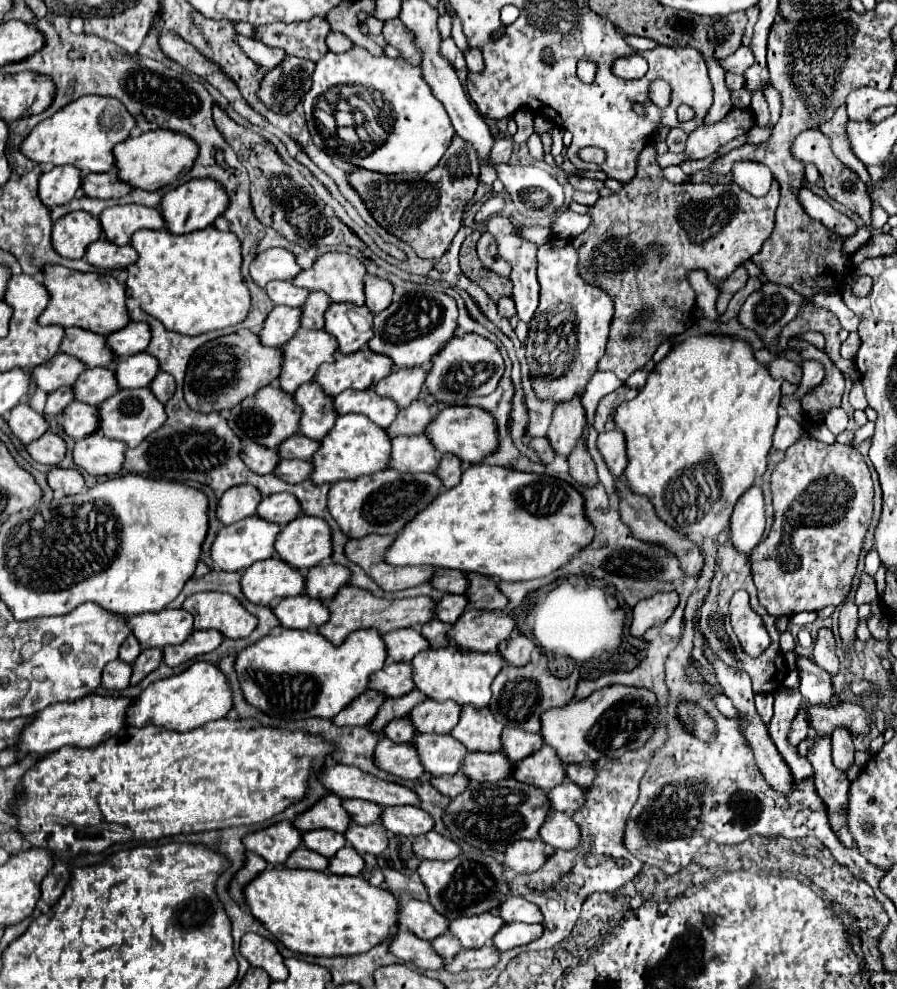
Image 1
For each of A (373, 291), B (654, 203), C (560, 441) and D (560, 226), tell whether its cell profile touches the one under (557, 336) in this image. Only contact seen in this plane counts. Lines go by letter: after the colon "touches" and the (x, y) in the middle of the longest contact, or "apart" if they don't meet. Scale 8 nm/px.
A: apart
B: touches (601, 290)
C: touches (567, 402)
D: touches (561, 237)

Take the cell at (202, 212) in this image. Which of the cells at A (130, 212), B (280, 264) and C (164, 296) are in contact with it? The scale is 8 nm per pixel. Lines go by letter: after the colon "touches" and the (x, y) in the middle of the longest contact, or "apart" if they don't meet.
A: touches (162, 217)
B: apart
C: touches (186, 233)

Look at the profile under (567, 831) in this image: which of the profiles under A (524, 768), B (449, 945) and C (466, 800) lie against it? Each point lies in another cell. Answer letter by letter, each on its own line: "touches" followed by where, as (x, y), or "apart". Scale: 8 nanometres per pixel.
A: apart
B: apart
C: touches (542, 822)

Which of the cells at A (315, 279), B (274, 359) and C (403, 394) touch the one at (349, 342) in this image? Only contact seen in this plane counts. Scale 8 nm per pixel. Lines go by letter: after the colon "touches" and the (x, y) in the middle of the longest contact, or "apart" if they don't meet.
A: touches (348, 303)
B: apart
C: apart

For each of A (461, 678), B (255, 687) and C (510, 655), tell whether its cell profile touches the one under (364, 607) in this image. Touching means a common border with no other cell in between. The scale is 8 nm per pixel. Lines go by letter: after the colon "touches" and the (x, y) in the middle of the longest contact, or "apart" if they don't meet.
A: apart
B: touches (347, 635)
C: apart

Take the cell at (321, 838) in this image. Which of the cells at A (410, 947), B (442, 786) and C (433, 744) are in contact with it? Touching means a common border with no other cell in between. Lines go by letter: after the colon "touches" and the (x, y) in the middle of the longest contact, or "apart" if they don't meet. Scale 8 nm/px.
A: apart
B: apart
C: apart

